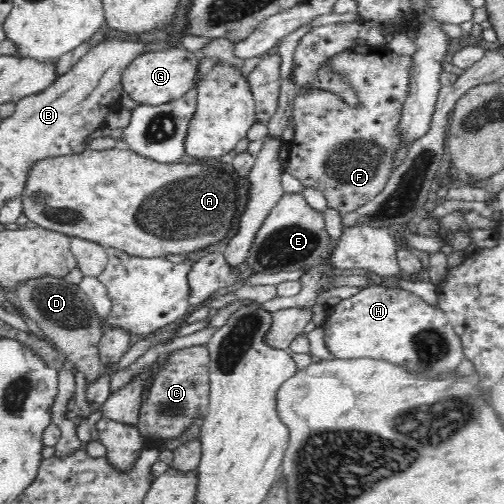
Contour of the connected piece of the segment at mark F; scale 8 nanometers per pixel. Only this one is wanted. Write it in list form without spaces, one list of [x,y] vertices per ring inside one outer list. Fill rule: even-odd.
[[[357,45],[336,56],[332,60],[332,67],[346,73],[348,81],[358,93],[358,106],[342,102],[331,92],[312,91],[296,95],[290,114],[294,136],[292,141],[286,142],[288,157],[283,162],[284,172],[296,177],[304,189],[318,191],[326,199],[327,208],[341,213],[354,210],[384,190],[396,168],[396,152],[404,144],[400,118],[410,90],[412,56],[394,54],[382,45]]]

